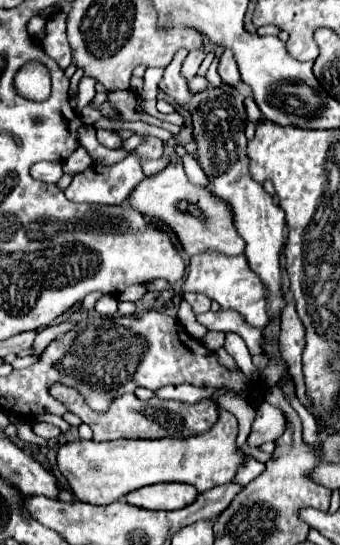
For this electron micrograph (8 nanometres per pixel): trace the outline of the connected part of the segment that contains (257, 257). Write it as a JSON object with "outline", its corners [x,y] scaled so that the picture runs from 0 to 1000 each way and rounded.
{"outline":[[[526,94],[515,108],[485,123],[485,138],[468,152],[468,163],[509,178],[532,196],[562,207],[568,251],[579,262],[579,295],[603,314],[621,347],[674,369],[691,417],[703,431],[726,442],[721,468],[732,475],[738,494],[768,508],[768,516],[791,530],[791,574],[797,585],[832,571],[844,549],[826,541],[826,486],[821,461],[838,435],[838,387],[803,372],[797,358],[756,336],[732,317],[732,288],[726,288],[726,251],[721,251],[721,174],[674,156],[621,160],[597,171],[562,171],[550,145],[532,138],[532,119],[550,105],[550,94]]]}

